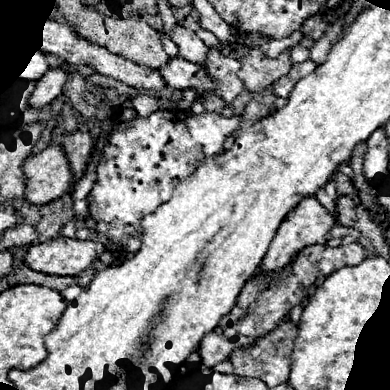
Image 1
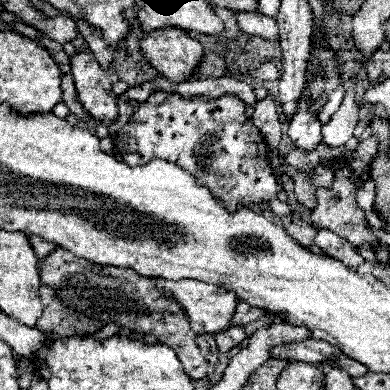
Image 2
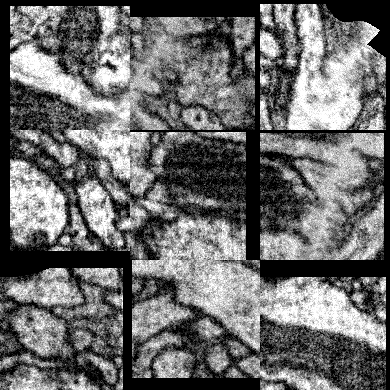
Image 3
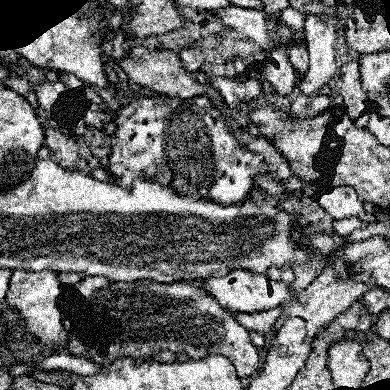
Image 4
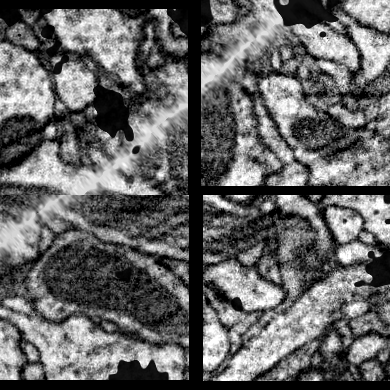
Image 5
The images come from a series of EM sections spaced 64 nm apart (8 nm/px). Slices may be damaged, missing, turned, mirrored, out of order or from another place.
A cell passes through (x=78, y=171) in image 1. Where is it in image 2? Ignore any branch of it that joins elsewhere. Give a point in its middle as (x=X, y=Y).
(x=213, y=66)

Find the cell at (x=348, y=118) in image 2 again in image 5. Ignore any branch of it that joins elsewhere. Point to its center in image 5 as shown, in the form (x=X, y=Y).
(x=378, y=50)

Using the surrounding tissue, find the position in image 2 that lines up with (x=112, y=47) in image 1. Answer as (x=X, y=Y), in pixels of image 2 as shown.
(x=307, y=68)

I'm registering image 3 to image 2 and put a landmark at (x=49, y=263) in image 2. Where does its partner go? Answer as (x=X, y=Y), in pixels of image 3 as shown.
(x=161, y=141)

